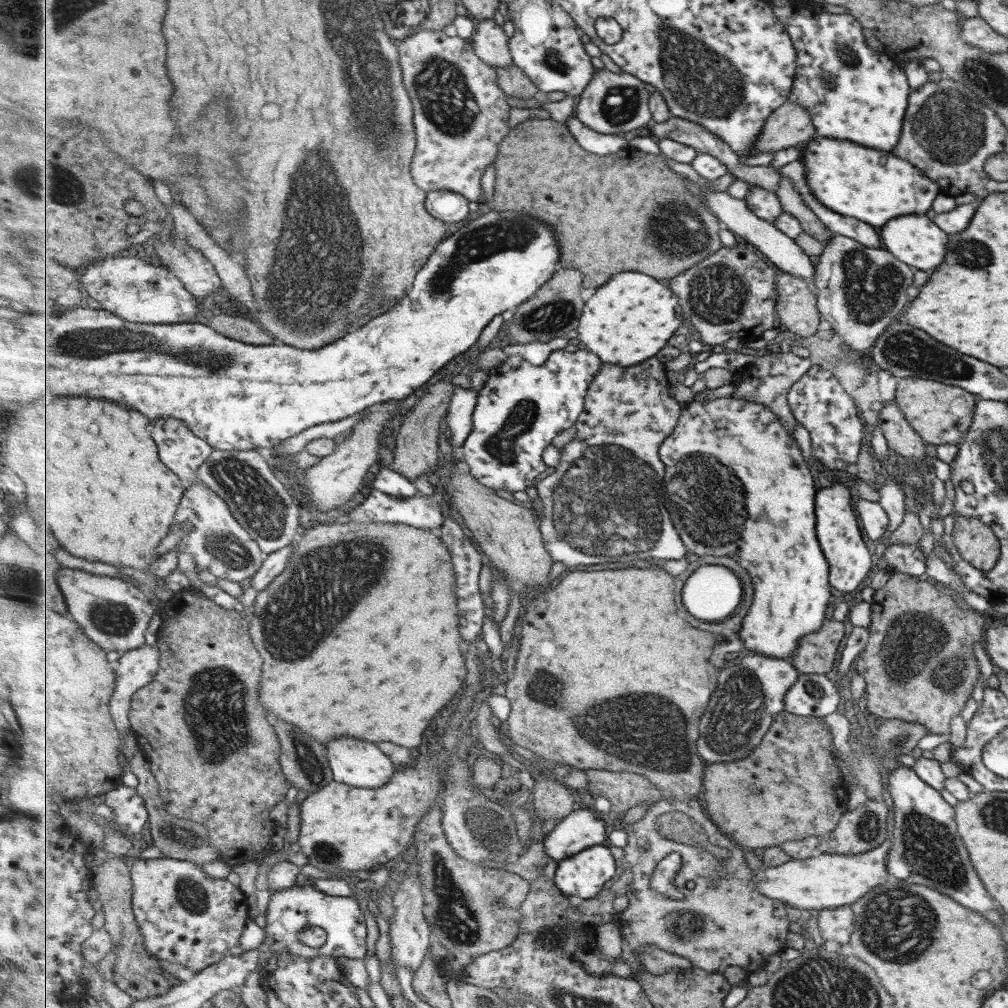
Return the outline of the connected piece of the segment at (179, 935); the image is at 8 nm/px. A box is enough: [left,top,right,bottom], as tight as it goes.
[132,859,251,973]

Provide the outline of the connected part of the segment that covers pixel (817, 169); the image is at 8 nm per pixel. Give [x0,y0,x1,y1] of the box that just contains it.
[801,138,940,226]

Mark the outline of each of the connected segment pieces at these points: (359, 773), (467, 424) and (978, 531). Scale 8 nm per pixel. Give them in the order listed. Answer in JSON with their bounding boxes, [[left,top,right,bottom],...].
[[329,738,399,788],[447,387,480,452],[953,516,1001,572]]

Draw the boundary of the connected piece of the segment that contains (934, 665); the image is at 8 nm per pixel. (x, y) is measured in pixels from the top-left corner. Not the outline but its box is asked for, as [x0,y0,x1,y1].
[852,572,980,734]

